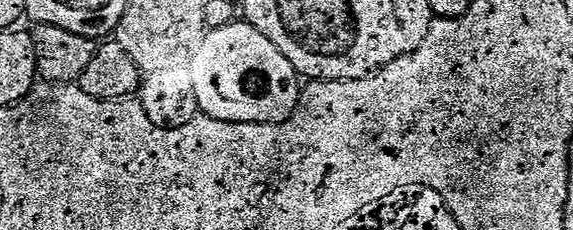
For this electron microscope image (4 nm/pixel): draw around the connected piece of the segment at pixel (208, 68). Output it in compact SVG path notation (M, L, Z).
M235 19L229 25L203 32L194 46L188 68L192 75L192 87L196 87L199 110L217 121L279 125L289 119L298 106L299 74L295 73L290 60L245 19Z

